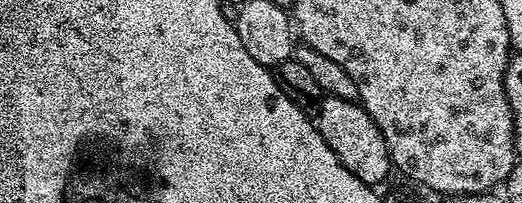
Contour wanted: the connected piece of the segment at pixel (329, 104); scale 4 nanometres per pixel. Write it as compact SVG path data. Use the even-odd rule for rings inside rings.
M324 96L320 107L315 109L314 119L322 138L326 138L326 146L330 146L334 154L338 154L338 162L342 162L342 166L346 166L346 170L350 170L354 178L362 178L362 182L380 186L388 172L393 171L386 138L382 138L382 130L374 122L374 118L370 118L363 104L337 96Z

